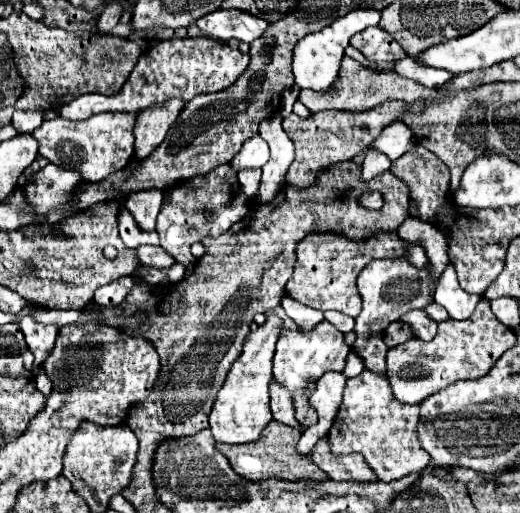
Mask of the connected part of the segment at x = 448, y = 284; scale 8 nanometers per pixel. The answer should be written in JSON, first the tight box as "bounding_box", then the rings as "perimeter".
{"bounding_box":[434,264,480,320],"perimeter":[[[448,264],[446,270],[444,270],[444,274],[440,274],[440,282],[436,286],[434,300],[448,310],[450,318],[464,320],[464,318],[468,318],[474,312],[480,296],[474,296],[474,294],[464,292],[460,288],[460,284],[458,284],[454,266]]]}

